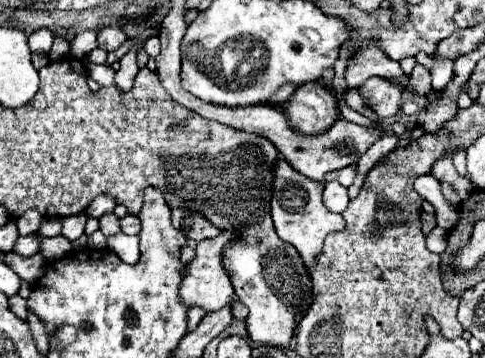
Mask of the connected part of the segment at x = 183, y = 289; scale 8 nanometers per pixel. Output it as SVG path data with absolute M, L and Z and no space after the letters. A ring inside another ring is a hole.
M221 232L219 236L215 238L207 238L207 240L201 240L197 242L195 246L195 258L191 262L185 264L185 272L183 272L183 280L179 284L179 300L193 308L193 306L199 306L203 308L207 314L209 312L215 312L215 310L221 310L223 306L231 304L233 298L235 298L235 292L233 292L233 286L231 286L231 280L229 280L229 274L225 272L225 268L221 266L221 250L223 250L223 244L227 240L231 240L233 234L231 232Z

